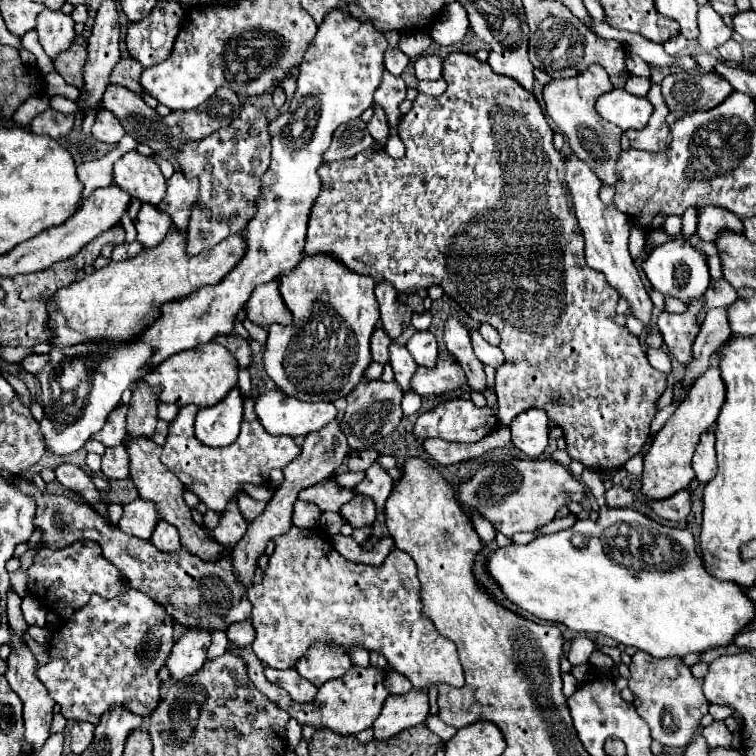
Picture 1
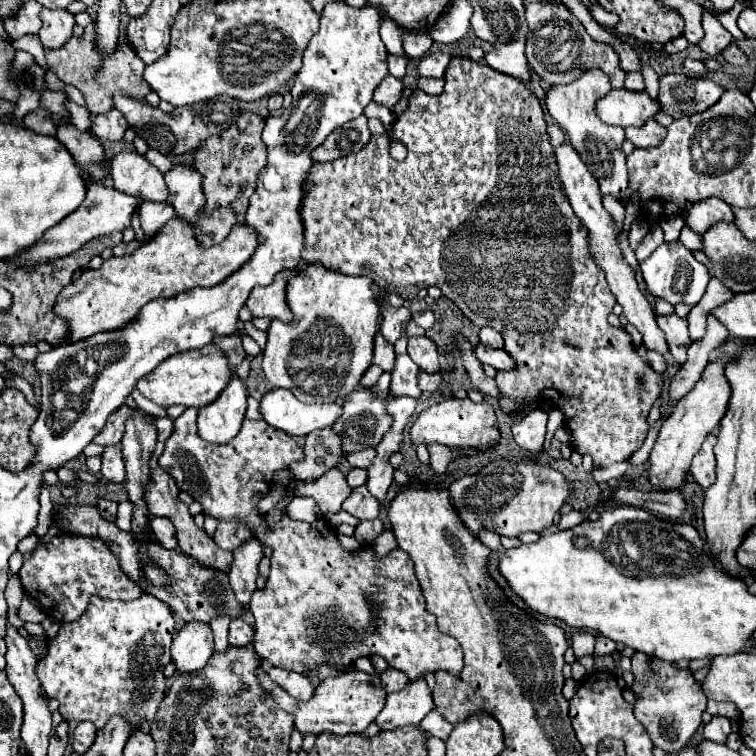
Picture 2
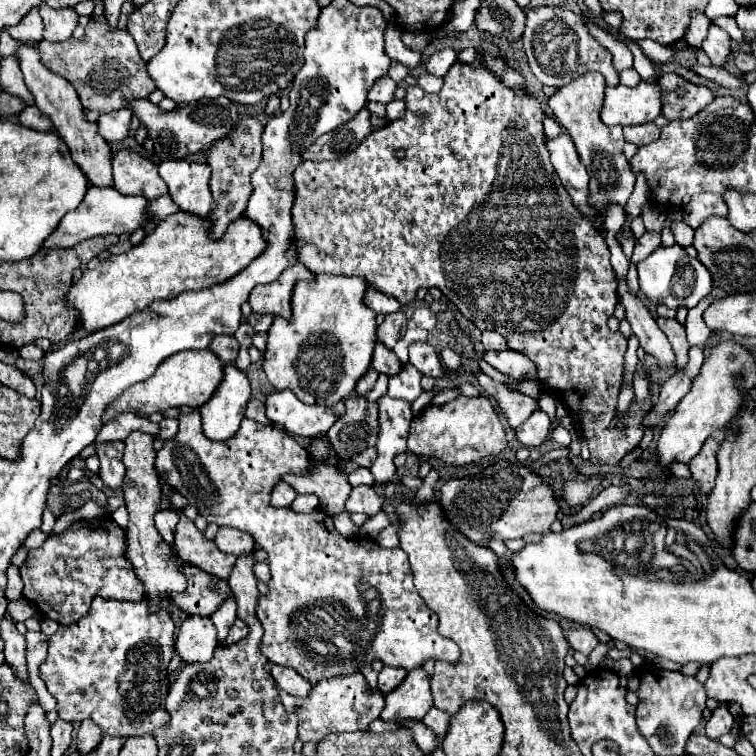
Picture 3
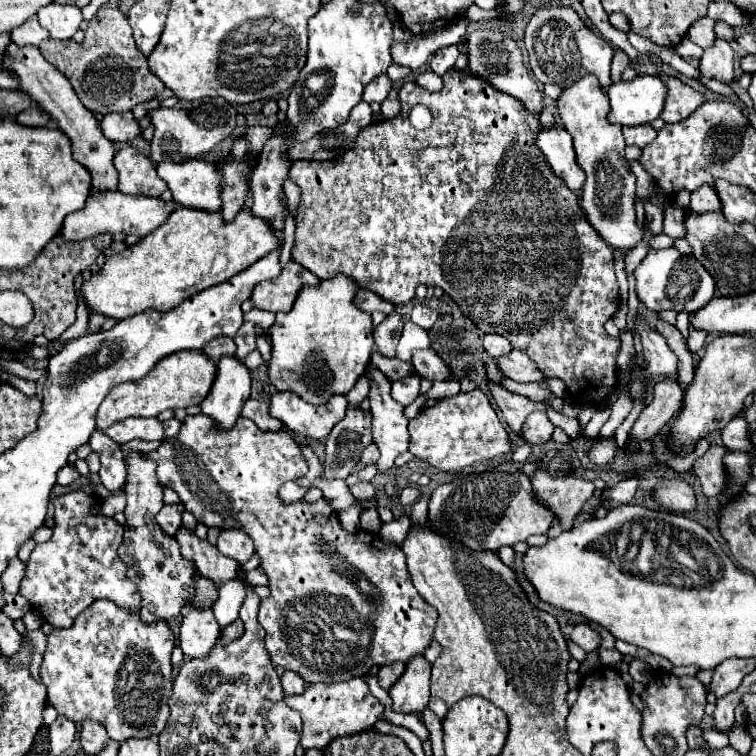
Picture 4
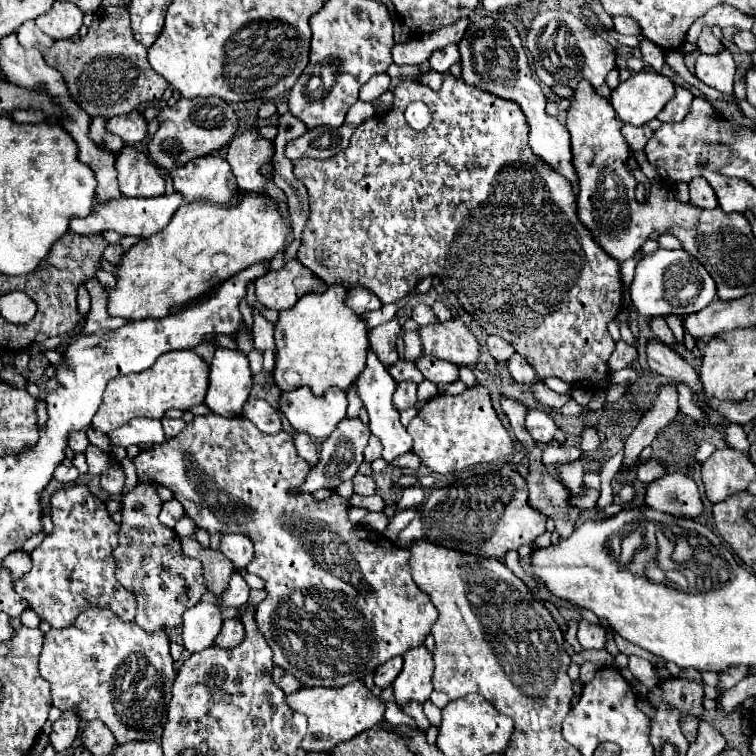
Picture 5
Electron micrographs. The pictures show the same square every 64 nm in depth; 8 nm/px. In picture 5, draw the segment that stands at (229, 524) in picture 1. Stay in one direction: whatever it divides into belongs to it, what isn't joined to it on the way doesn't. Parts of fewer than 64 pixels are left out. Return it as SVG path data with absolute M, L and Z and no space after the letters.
M222 534L220 552L230 558L238 570L242 570L254 558L254 544L244 534Z

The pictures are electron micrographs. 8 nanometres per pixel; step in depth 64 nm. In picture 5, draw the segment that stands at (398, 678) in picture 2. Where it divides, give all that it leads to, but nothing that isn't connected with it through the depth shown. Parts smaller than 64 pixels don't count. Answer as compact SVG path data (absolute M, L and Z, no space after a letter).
M396 656L396 658L388 660L386 664L382 664L382 666L376 670L376 674L374 674L374 684L380 686L380 688L388 688L388 686L396 680L396 676L400 674L400 670L402 670L402 658Z

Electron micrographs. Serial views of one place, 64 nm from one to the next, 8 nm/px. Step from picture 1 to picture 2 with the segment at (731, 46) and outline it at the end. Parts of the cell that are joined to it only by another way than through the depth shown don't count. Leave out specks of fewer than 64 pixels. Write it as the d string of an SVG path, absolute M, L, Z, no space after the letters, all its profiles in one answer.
M732 42L724 52L722 52L722 58L728 62L728 64L736 64L736 66L744 66L748 62L746 54Z

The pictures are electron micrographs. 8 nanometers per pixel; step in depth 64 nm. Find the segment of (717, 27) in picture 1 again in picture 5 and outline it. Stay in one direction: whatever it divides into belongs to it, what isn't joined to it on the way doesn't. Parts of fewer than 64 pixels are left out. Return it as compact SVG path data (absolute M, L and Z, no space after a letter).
M728 48L718 54L700 54L696 58L696 76L722 94L732 94L736 64Z

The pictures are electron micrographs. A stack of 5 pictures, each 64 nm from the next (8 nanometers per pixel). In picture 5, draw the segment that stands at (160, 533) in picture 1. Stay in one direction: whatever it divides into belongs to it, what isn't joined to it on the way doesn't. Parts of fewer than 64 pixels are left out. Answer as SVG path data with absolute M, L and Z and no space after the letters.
M170 500L170 502L164 502L162 504L162 510L160 510L160 516L158 520L166 526L166 528L174 528L174 524L184 516L184 508L176 502L176 500Z

